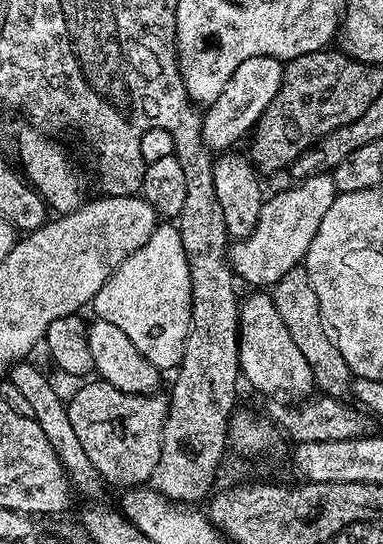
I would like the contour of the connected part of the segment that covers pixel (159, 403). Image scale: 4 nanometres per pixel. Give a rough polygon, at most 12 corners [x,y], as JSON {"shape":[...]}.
{"shape":[[104,381],[67,399],[104,482],[148,484],[170,400]]}

